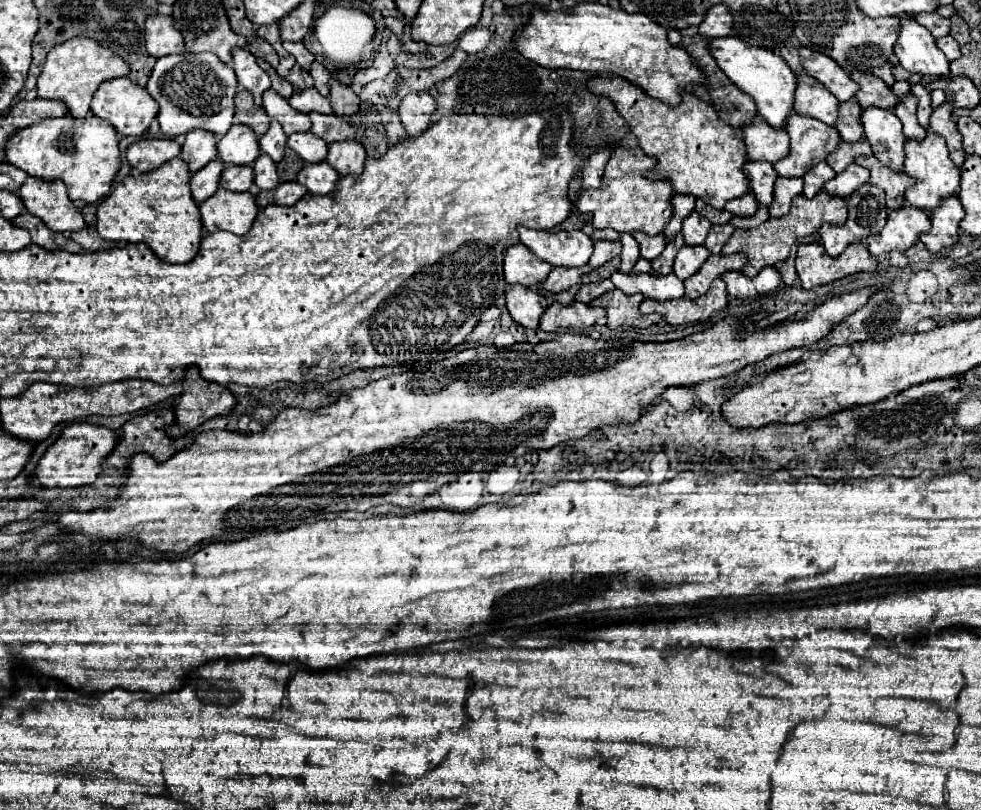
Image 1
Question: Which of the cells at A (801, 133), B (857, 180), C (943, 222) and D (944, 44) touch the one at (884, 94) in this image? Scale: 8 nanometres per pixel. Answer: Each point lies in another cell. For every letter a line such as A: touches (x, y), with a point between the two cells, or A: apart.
A: apart
B: apart
C: apart
D: apart

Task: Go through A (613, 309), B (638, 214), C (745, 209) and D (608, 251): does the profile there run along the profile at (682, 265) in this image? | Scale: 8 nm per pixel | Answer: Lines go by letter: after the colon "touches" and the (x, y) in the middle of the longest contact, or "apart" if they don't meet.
A: apart
B: apart
C: apart
D: apart

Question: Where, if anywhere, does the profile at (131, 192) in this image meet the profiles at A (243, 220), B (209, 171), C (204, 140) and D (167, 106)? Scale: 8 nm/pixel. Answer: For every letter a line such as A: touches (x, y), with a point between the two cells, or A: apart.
A: touches (200, 215)
B: touches (190, 190)
C: touches (186, 164)
D: apart

